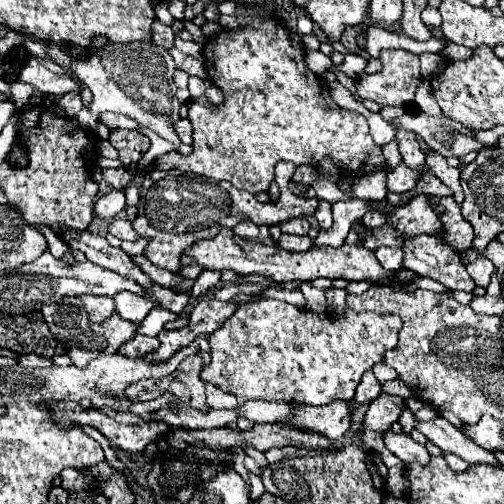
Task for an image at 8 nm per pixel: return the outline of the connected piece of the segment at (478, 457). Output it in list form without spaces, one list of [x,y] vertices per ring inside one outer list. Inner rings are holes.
[[[434,416],[428,422],[416,420],[414,428],[420,434],[424,434],[430,442],[434,442],[438,448],[458,454],[468,464],[482,464],[482,462],[486,462],[486,464],[498,466],[498,462],[496,462],[492,452],[476,446],[468,436],[460,434],[460,430],[456,426],[452,426],[448,420],[440,418],[440,416]]]

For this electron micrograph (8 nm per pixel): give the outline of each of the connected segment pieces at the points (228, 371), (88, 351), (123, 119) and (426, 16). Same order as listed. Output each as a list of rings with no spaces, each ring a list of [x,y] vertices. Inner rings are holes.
[[[258,300],[240,304],[222,328],[208,336],[212,362],[204,366],[200,380],[236,396],[238,404],[248,400],[304,402],[326,406],[334,400],[352,400],[364,372],[384,362],[384,352],[396,348],[402,328],[400,316],[354,312],[312,314],[280,300]]]
[[[66,298],[64,302],[42,306],[42,316],[44,316],[50,332],[54,334],[54,338],[58,342],[62,342],[72,364],[78,368],[86,366],[98,354],[116,354],[118,348],[122,344],[126,344],[138,330],[138,324],[130,324],[130,322],[122,320],[118,314],[112,314],[112,318],[108,318],[108,322],[90,324],[88,316],[84,314],[84,310],[80,310],[80,306],[76,306],[74,298]]]
[[[102,112],[100,118],[98,118],[104,126],[108,126],[110,130],[114,128],[128,128],[128,130],[138,130],[140,124],[130,118],[130,116],[124,116],[124,114],[116,114],[116,112]]]
[[[426,8],[426,10],[422,11],[422,21],[430,28],[440,28],[440,24],[442,24],[440,12],[434,10],[434,8]]]

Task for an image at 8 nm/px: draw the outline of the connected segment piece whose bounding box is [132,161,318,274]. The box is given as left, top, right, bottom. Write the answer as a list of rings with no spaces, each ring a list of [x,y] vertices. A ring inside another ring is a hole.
[[[280,161],[276,165],[276,184],[280,186],[280,200],[276,204],[260,204],[252,194],[244,190],[236,190],[230,182],[210,182],[200,178],[198,174],[164,174],[150,170],[144,176],[140,188],[138,216],[132,220],[132,228],[140,238],[148,238],[148,246],[144,256],[154,264],[172,274],[180,272],[180,258],[186,248],[196,244],[198,240],[208,240],[216,236],[220,228],[234,228],[242,220],[252,220],[254,224],[280,224],[284,220],[312,216],[318,208],[316,198],[298,198],[292,194],[290,182],[296,170],[291,162]]]

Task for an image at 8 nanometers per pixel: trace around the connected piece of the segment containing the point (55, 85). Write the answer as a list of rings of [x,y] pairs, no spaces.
[[[34,58],[20,72],[20,80],[36,86],[40,92],[54,94],[54,96],[62,96],[68,92],[76,92],[76,94],[82,92],[82,86],[74,78],[70,78],[68,74],[56,74],[56,72],[48,70],[46,66],[42,66]]]

